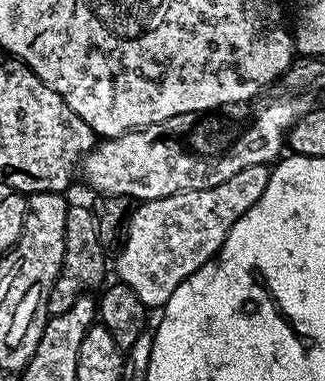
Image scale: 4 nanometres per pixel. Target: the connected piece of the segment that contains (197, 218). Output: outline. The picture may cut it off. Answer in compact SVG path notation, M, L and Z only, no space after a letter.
M253 164L253 168L244 168L237 176L225 180L225 184L217 184L217 188L186 190L157 200L140 201L127 238L118 251L119 263L113 266L114 273L115 270L119 273L118 281L133 288L149 308L163 307L181 280L193 276L201 264L219 253L225 236L229 236L229 228L261 200L270 175L270 165Z

